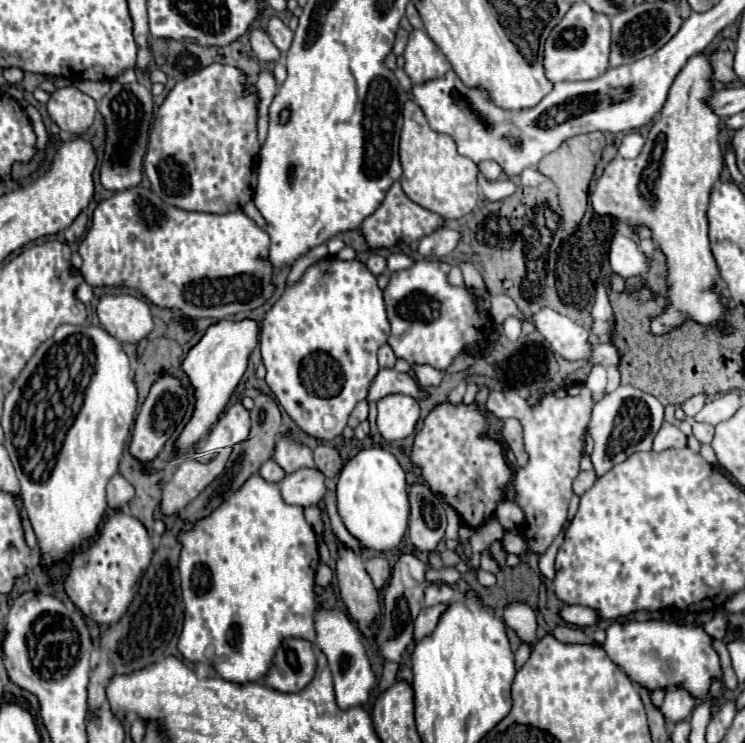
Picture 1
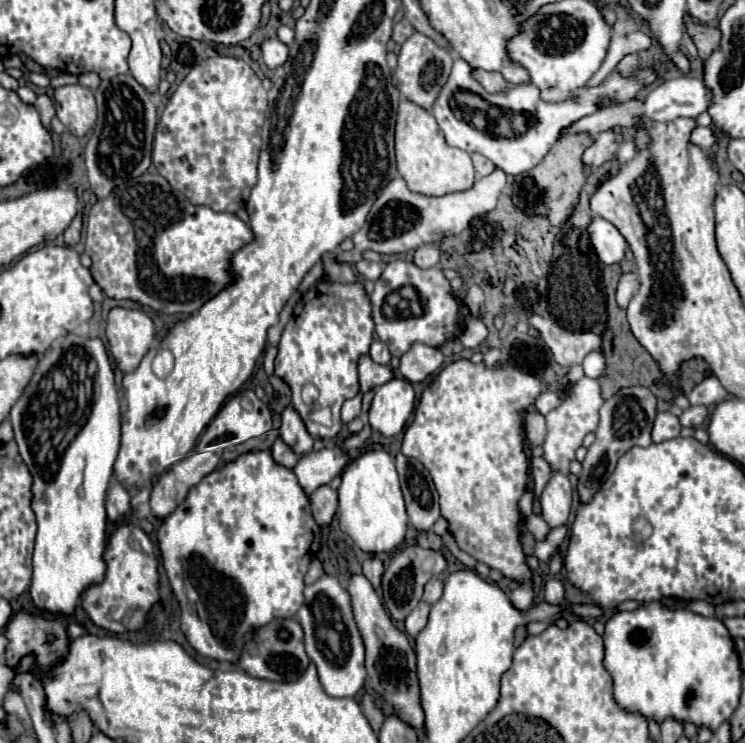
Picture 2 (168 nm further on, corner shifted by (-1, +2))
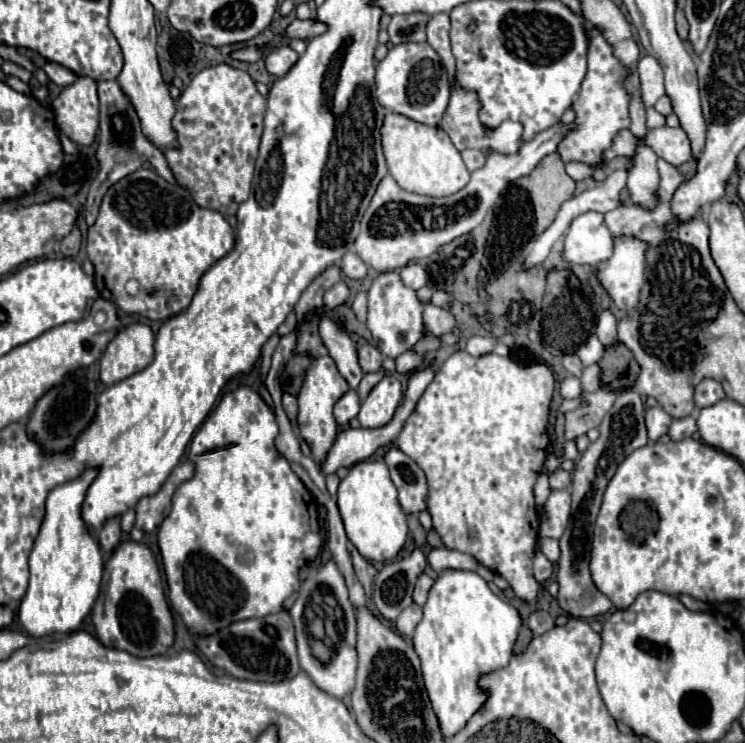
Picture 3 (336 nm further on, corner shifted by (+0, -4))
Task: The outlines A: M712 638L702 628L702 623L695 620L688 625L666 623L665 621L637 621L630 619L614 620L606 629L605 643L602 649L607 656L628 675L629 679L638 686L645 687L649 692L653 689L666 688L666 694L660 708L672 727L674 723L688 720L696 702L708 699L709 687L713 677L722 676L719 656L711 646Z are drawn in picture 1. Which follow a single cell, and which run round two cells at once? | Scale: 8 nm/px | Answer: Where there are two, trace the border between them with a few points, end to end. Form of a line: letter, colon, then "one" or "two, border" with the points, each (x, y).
A: two, border (667, 689), (675, 685), (681, 685), (697, 700)

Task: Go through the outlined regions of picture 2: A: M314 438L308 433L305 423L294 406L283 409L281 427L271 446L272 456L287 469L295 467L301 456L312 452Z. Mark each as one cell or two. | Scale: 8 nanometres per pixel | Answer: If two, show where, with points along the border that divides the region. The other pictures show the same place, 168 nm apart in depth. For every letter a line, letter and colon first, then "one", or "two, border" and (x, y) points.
A: two, border (277, 435), (289, 446), (300, 456)

